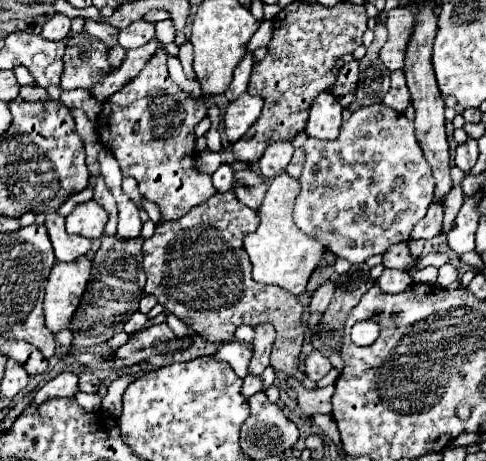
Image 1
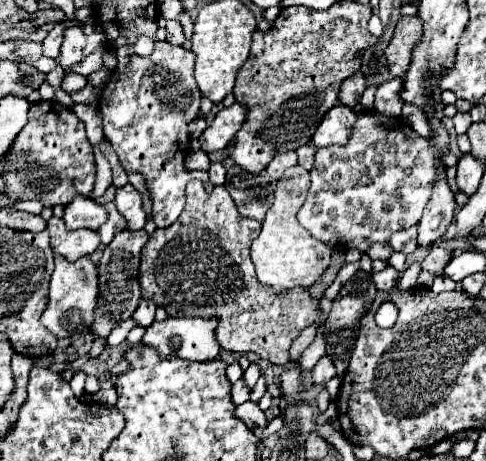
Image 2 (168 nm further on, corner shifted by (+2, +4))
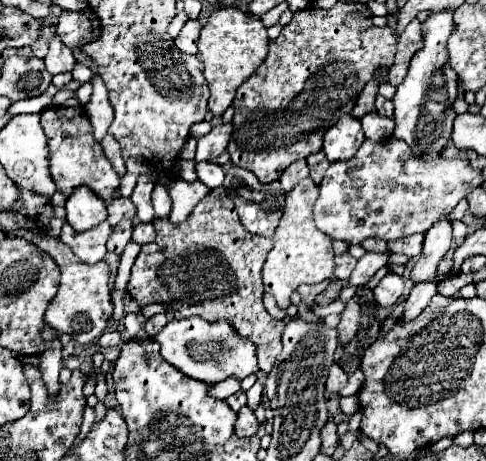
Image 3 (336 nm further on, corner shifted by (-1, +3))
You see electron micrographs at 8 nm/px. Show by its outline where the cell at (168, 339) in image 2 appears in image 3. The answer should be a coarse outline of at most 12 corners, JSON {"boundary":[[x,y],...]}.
{"boundary":[[172,319],[154,341],[208,385],[258,373],[228,321]]}

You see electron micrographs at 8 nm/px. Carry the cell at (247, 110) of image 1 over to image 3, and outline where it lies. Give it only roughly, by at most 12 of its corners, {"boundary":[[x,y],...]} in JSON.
{"boundary":[[232,123],[212,127],[198,139],[196,161],[218,157],[228,145]]}

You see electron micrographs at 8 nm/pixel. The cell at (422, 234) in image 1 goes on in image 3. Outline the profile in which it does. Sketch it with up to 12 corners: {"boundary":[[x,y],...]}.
{"boundary":[[424,235],[390,241],[394,253],[416,257],[422,253]]}

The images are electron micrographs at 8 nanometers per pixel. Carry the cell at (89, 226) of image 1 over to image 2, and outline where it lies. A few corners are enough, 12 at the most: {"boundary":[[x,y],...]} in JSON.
{"boundary":[[79,194],[65,206],[65,226],[97,230],[107,212]]}

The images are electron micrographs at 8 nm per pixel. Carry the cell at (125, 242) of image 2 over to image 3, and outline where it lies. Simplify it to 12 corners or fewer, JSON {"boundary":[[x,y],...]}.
{"boundary":[[152,223],[134,227],[132,241],[150,243],[156,237]]}

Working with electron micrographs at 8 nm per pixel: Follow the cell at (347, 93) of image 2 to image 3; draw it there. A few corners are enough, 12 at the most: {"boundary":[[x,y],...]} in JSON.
{"boundary":[[372,81],[360,93],[352,115],[362,119],[374,113],[378,81]]}

